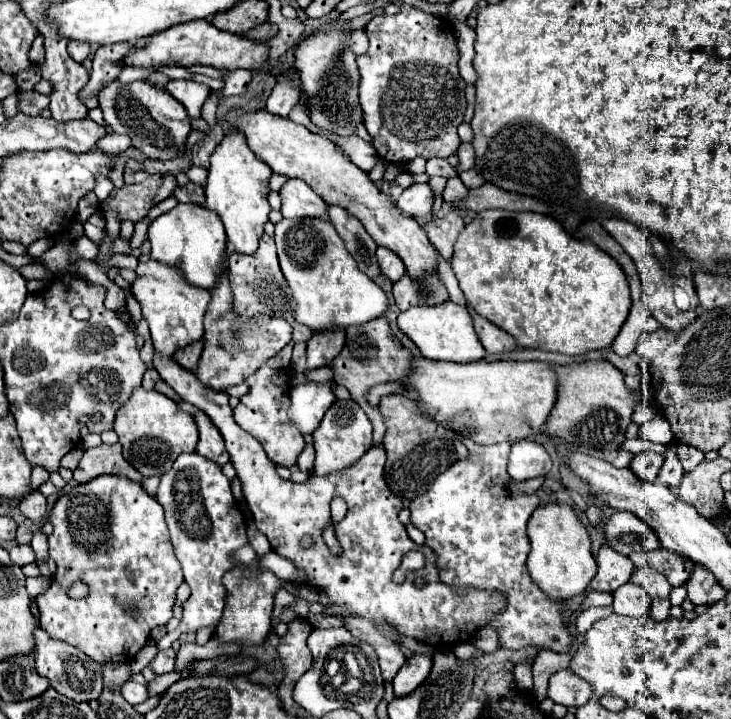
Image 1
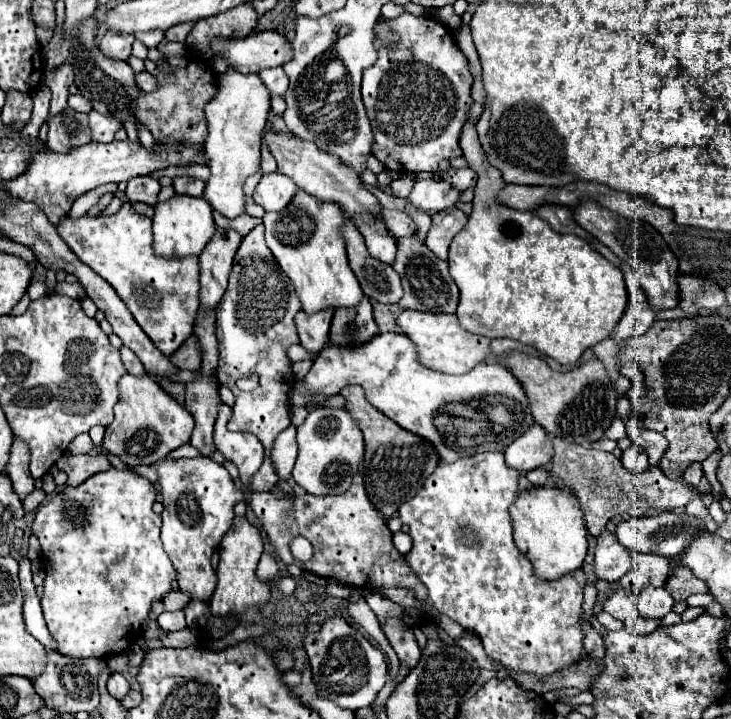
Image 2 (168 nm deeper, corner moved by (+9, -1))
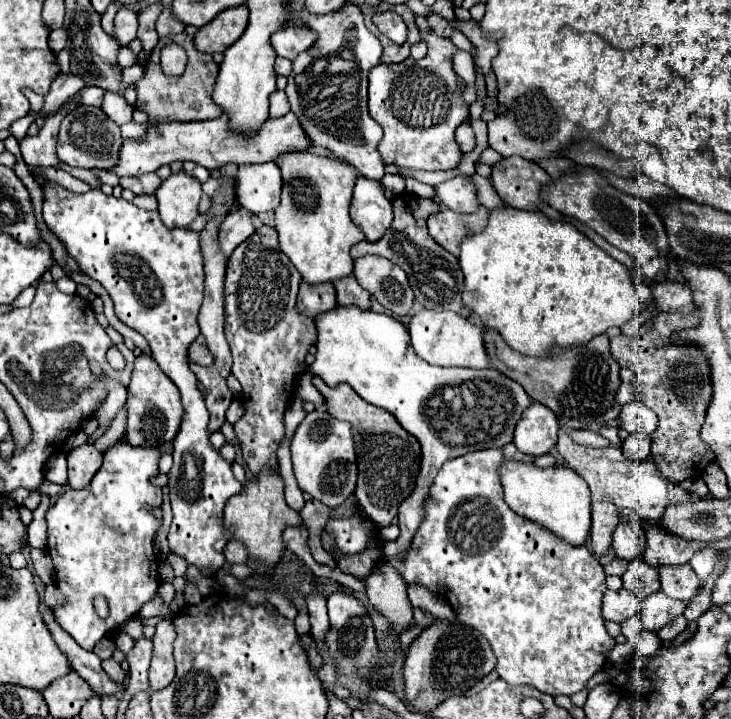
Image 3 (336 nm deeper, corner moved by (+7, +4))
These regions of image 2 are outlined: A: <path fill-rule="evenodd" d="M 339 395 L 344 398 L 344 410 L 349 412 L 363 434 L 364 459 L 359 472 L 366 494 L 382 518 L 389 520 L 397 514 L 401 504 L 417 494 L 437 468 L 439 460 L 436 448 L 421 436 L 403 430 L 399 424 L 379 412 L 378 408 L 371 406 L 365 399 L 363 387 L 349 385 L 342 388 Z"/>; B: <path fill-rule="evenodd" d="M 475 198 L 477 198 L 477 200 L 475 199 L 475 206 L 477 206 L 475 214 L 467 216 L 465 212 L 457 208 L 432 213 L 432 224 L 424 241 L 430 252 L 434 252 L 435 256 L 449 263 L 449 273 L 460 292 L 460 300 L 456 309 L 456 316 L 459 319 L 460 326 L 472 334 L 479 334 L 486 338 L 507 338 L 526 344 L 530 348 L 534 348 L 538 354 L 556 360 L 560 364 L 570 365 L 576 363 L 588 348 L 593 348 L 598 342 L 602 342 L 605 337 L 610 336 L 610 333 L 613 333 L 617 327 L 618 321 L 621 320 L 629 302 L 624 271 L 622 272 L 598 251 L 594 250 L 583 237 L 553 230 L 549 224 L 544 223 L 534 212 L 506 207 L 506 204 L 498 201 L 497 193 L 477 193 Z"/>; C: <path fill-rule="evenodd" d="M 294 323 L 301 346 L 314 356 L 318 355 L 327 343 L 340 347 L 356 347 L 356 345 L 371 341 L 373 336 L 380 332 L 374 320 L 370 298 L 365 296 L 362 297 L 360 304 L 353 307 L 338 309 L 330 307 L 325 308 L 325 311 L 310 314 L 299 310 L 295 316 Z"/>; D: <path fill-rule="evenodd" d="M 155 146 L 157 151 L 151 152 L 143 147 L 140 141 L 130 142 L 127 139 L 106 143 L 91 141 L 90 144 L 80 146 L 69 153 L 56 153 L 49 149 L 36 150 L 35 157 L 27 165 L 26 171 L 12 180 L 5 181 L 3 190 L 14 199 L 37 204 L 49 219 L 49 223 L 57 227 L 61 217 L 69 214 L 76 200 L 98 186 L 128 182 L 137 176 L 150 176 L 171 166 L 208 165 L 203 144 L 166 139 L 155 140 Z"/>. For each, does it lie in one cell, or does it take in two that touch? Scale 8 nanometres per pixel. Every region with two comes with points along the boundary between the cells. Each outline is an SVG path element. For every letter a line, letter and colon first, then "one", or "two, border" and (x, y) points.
A: one
B: two, border (469, 216), (462, 228), (450, 241), (447, 252), (448, 260)
C: two, border (334, 309), (329, 328), (328, 339), (330, 342)
D: one

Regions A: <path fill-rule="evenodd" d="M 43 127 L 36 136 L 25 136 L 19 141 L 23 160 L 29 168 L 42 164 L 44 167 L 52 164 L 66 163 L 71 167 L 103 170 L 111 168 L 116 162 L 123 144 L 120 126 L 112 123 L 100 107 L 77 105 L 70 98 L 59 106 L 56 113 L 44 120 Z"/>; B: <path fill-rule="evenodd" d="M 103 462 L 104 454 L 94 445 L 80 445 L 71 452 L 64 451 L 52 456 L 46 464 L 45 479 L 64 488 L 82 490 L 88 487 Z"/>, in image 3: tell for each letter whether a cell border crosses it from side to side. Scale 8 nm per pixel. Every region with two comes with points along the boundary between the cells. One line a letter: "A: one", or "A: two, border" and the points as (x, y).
A: two, border (78, 106), (73, 108), (59, 124), (55, 154), (60, 162)
B: two, border (67, 452), (65, 454), (67, 486)

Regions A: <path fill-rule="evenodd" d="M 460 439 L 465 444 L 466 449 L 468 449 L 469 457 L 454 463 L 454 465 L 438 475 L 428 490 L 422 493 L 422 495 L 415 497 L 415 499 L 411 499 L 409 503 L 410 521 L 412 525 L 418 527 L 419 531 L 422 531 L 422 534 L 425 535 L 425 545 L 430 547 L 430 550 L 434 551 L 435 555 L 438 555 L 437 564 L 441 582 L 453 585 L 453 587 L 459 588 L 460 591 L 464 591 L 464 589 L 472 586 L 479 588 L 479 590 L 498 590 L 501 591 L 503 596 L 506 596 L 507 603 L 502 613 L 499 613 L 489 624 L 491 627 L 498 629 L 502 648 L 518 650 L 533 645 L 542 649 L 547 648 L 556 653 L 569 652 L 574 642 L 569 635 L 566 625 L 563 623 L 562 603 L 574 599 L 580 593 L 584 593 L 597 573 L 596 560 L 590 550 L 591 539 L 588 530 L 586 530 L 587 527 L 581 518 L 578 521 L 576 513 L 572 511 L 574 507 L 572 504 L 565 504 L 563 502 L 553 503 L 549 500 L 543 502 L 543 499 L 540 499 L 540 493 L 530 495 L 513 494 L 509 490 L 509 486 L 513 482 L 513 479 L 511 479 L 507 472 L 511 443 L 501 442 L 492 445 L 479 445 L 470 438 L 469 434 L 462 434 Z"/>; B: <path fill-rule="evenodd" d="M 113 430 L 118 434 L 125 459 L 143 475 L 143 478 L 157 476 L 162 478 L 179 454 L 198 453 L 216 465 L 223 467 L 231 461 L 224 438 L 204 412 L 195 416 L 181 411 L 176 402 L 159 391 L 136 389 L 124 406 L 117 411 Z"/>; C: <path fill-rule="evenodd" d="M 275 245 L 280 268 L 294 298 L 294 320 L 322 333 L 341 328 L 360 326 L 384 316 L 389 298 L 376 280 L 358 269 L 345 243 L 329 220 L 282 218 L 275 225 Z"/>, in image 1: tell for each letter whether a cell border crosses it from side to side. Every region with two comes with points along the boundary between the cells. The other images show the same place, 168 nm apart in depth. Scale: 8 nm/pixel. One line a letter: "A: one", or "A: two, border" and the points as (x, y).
A: two, border (543, 502), (527, 520), (529, 550), (526, 567), (531, 580), (547, 596), (561, 603)
B: two, border (195, 416), (194, 421), (198, 433), (195, 451)
C: one

